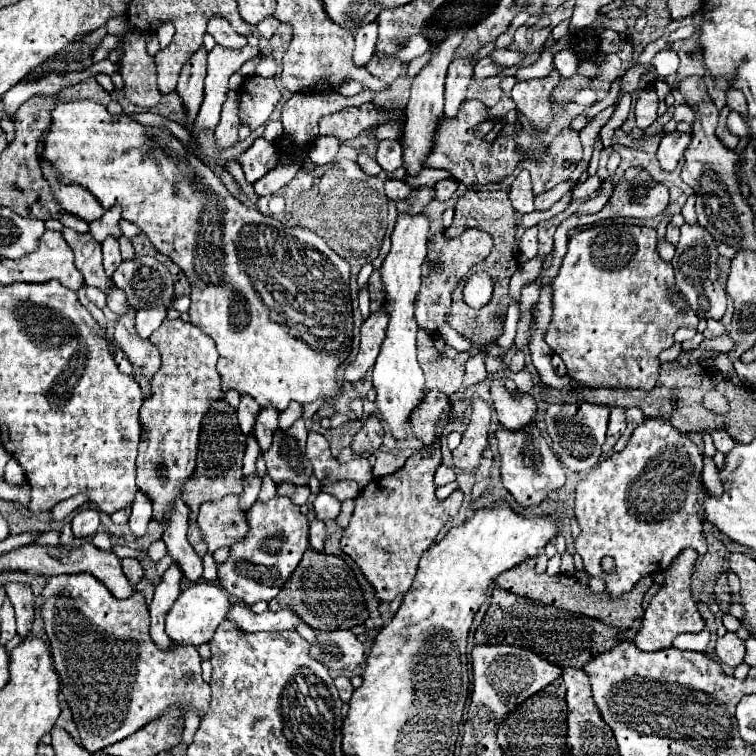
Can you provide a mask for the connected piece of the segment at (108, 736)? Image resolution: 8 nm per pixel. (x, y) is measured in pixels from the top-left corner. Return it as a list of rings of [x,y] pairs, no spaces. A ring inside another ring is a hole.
[[[77,573],[67,575],[67,587],[61,585],[59,577],[47,579],[41,597],[43,603],[39,605],[39,613],[51,643],[55,669],[61,679],[61,693],[73,711],[73,719],[87,751],[101,751],[129,737],[131,733],[145,727],[149,721],[161,717],[161,713],[167,711],[167,707],[171,705],[181,705],[183,709],[195,707],[201,715],[209,709],[211,691],[201,677],[201,657],[197,649],[175,645],[173,651],[161,651],[159,647],[155,647],[155,643],[149,639],[149,609],[139,591],[135,591],[127,599],[113,599],[107,587],[99,583],[93,575]],[[185,675],[193,675],[193,679],[187,681]]]

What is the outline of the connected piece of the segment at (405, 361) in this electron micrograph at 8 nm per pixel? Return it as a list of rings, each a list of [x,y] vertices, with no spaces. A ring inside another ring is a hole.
[[[399,215],[391,233],[391,251],[381,265],[383,307],[389,315],[389,323],[379,357],[373,365],[373,385],[377,389],[377,409],[381,411],[383,421],[391,427],[395,439],[405,439],[405,425],[409,425],[409,415],[425,395],[425,377],[415,357],[417,321],[413,315],[413,303],[421,287],[421,263],[427,255],[427,237],[429,219],[425,215]]]

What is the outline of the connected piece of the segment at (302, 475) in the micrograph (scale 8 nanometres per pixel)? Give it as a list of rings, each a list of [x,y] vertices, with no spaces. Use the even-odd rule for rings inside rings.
[[[297,419],[293,427],[287,431],[277,429],[277,433],[273,435],[271,449],[263,455],[269,477],[273,479],[275,485],[281,483],[309,485],[313,465],[305,457],[305,441],[307,441],[307,429],[303,419]]]

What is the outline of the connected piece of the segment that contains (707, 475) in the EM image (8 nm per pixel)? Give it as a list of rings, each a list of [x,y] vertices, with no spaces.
[[[705,457],[705,467],[703,467],[703,483],[711,495],[715,495],[715,497],[723,495],[723,481],[719,477],[719,471],[717,471],[715,463],[707,457]]]

